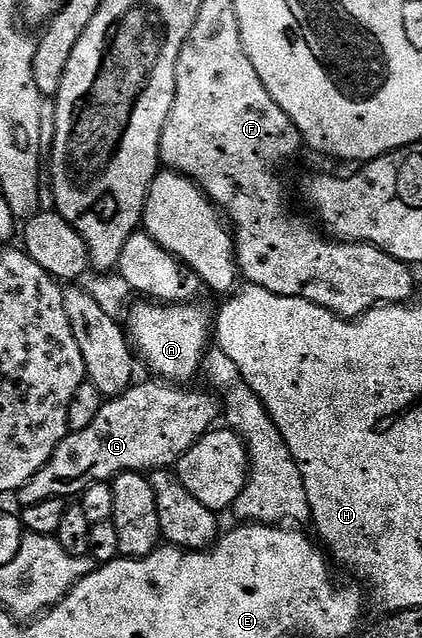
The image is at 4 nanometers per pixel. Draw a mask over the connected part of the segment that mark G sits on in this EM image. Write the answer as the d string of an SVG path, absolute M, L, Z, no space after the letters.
M137 382L126 393L109 398L98 417L94 417L94 425L69 433L58 449L54 449L50 461L20 488L19 506L26 508L38 505L38 501L79 496L91 483L107 483L123 471L151 473L171 468L202 436L213 430L212 422L221 418L222 404L215 394L195 391L192 385L152 382L156 383Z

